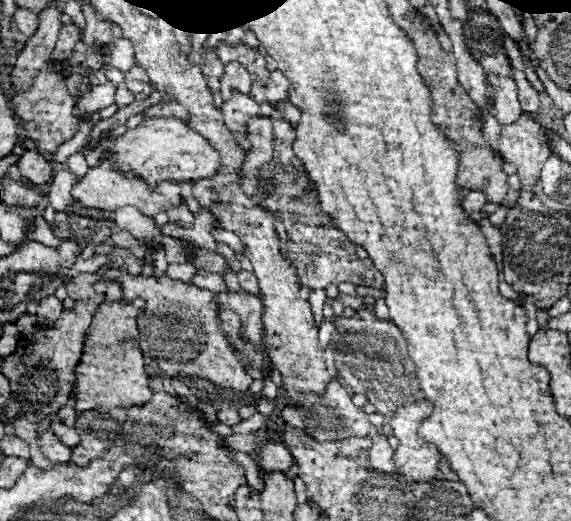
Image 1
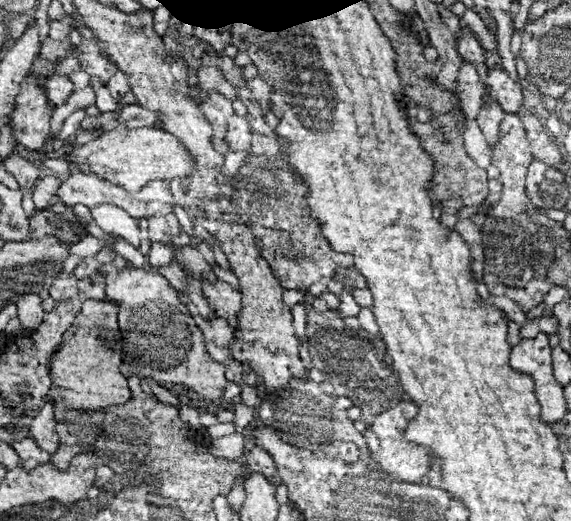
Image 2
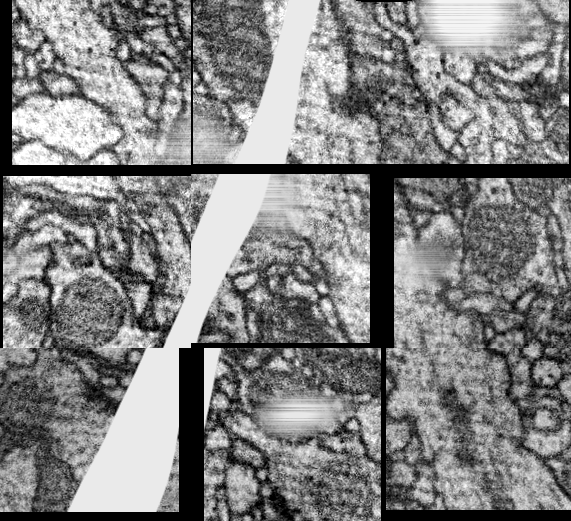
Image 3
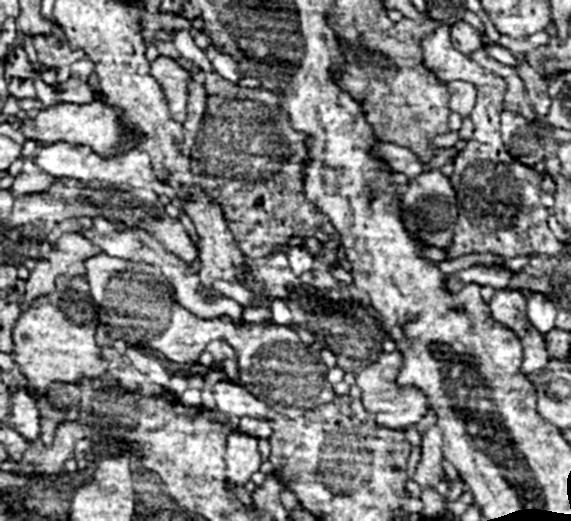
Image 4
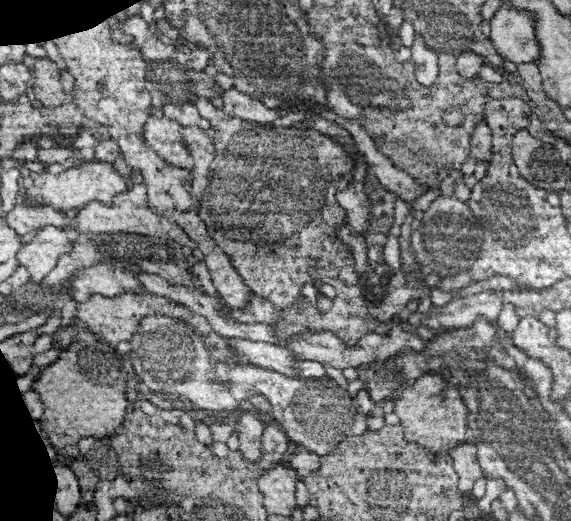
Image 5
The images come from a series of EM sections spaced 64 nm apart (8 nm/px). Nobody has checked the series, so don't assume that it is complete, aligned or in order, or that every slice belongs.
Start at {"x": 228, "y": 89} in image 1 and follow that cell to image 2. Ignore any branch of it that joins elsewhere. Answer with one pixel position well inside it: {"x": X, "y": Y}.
{"x": 210, "y": 80}

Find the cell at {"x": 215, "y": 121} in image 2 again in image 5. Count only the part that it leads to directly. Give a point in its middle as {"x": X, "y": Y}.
{"x": 163, "y": 135}

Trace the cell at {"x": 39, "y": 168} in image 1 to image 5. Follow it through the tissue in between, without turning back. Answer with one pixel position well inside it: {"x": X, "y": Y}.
{"x": 21, "y": 220}

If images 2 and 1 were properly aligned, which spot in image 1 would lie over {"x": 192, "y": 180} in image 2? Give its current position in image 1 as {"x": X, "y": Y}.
{"x": 208, "y": 179}

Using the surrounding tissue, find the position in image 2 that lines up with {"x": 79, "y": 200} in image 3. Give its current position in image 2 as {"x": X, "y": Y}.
{"x": 137, "y": 220}

